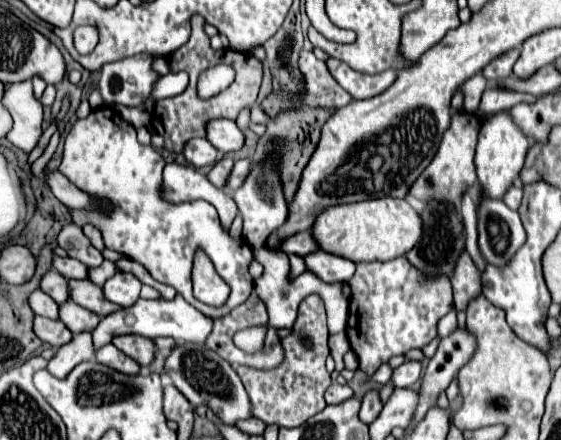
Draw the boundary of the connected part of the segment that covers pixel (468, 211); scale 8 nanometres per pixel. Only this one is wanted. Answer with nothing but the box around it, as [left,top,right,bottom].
[461,191,485,271]

